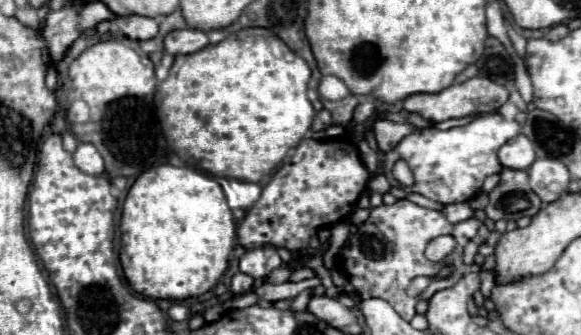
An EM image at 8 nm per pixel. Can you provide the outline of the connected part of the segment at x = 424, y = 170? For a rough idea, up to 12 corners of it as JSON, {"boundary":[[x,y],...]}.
{"boundary":[[501,115],[407,135],[385,157],[405,159],[403,187],[443,205],[475,197],[501,173],[497,149],[521,127]]}

